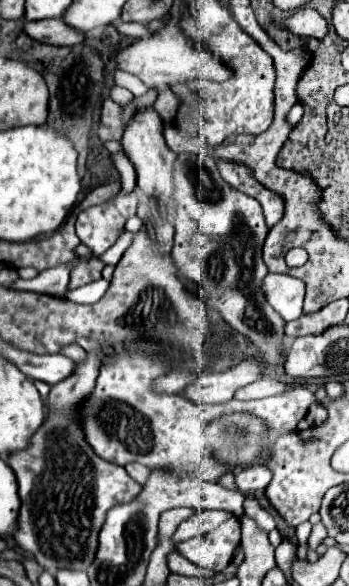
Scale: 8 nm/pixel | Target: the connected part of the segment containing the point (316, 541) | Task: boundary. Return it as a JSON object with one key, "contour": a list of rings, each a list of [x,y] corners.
{"contour":[[[322,523],[314,525],[314,527],[312,527],[312,533],[310,533],[310,539],[308,539],[310,549],[316,549],[324,537],[326,537],[326,527],[324,527]]]}

